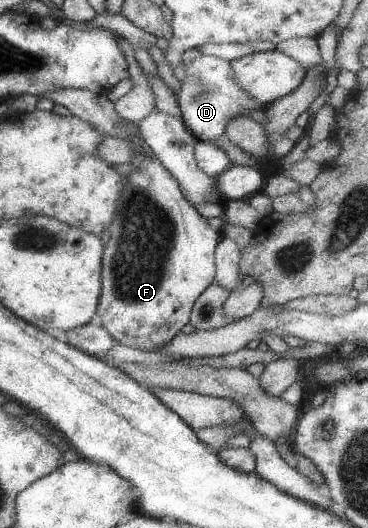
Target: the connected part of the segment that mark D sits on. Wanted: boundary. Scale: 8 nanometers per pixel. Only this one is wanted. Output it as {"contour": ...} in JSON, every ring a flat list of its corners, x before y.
{"contour":[[202,55,183,67,186,71,180,92,176,94,182,111,184,124,195,134,198,140,214,143,217,137,226,132,228,120,234,116,248,116,248,112,264,109,240,84,234,80,232,63,214,55]]}

